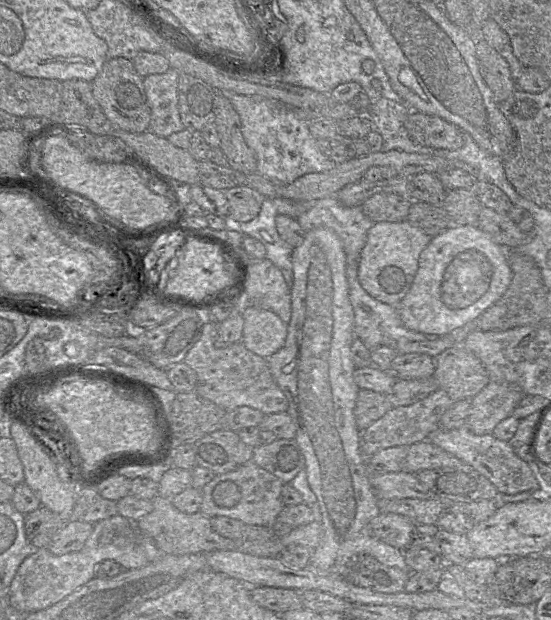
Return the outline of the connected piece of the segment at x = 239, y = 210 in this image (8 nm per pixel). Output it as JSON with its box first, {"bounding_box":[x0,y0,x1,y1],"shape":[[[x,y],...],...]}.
{"bounding_box":[222,184,264,224],"shape":[[[246,184],[222,190],[229,204],[228,220],[239,224],[254,219],[264,200],[264,196]]]}

